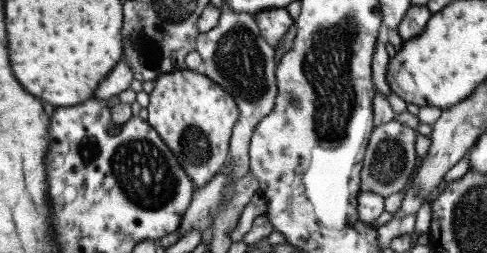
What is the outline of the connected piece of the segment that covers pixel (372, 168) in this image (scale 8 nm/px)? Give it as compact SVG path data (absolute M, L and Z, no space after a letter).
M394 119L373 127L366 142L360 170L361 190L380 194L383 198L404 190L417 168L417 158L414 151L416 136L415 130L403 126Z

